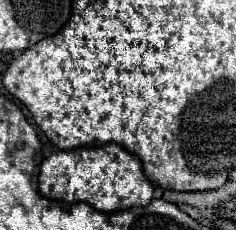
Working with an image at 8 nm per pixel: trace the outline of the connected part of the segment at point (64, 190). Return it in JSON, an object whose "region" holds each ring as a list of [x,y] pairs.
{"region":[[[109,142],[77,150],[55,150],[41,164],[39,192],[51,200],[67,204],[87,202],[99,212],[115,212],[131,206],[147,206],[153,200],[155,186],[147,180],[141,160],[135,154]]]}

